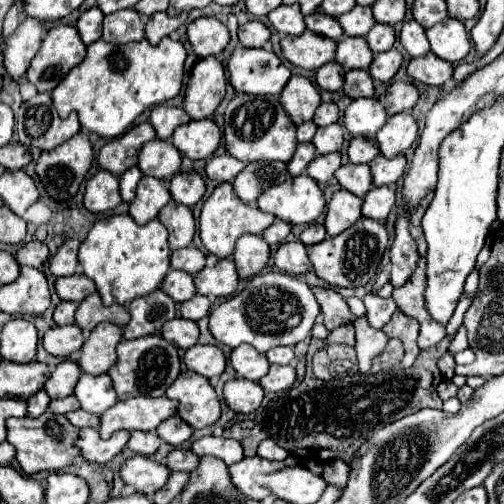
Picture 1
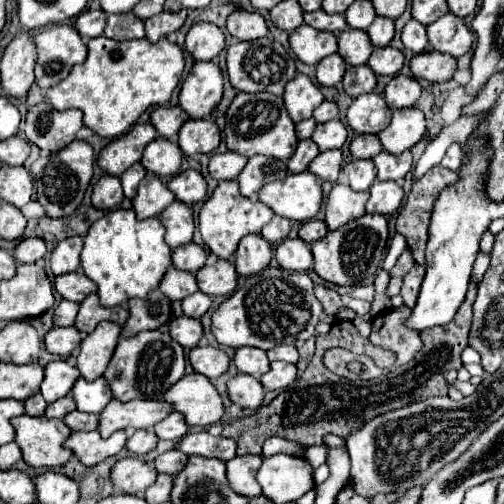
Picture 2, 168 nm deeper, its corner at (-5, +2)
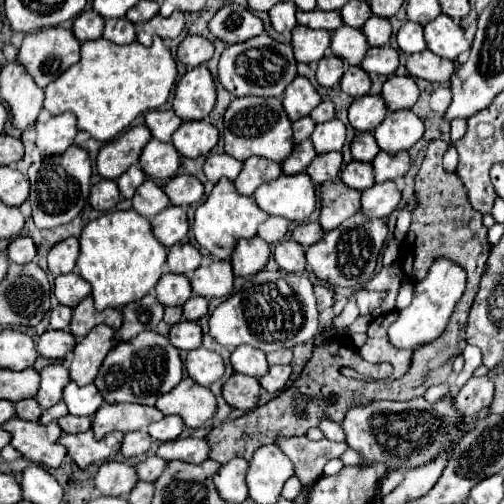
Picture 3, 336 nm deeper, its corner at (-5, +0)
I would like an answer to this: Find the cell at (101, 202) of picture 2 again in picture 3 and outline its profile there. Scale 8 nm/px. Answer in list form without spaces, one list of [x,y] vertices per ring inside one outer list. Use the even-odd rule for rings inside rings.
[[[100,180],[98,184],[94,184],[90,188],[90,206],[94,210],[100,210],[100,212],[106,212],[110,208],[114,208],[120,200],[120,192],[118,192],[118,186],[116,182],[110,182],[110,180]]]

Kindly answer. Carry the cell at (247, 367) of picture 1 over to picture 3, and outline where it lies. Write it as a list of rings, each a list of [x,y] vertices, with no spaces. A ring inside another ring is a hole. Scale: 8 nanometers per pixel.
[[[238,346],[232,356],[230,356],[232,368],[238,374],[246,374],[246,376],[254,376],[254,378],[262,378],[268,370],[268,362],[266,362],[266,354],[254,346]]]

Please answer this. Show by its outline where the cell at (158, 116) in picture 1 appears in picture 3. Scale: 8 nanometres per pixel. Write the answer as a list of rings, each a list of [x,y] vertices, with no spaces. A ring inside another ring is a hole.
[[[150,110],[150,112],[146,112],[144,120],[146,120],[146,126],[150,128],[152,136],[160,142],[170,142],[174,130],[182,124],[182,120],[172,110],[166,110],[166,112]]]

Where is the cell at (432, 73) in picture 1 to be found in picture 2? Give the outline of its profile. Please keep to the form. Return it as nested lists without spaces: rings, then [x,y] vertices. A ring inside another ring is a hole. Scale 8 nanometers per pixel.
[[[426,50],[410,60],[414,78],[426,78],[428,82],[448,82],[456,70],[456,60],[442,52]]]

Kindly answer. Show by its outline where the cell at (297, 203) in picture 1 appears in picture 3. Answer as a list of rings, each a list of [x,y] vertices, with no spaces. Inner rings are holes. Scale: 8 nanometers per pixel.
[[[294,174],[262,184],[254,192],[256,204],[270,216],[282,216],[292,222],[306,222],[316,208],[316,192],[308,174]]]

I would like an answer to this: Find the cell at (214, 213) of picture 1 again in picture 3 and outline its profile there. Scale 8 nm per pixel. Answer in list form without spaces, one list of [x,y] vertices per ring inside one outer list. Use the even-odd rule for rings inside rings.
[[[222,178],[210,192],[210,196],[196,208],[194,216],[194,236],[202,248],[206,248],[218,260],[230,260],[232,250],[240,238],[254,238],[256,230],[262,222],[266,222],[268,214],[258,208],[258,204],[250,196],[242,196],[236,192],[234,182]]]

